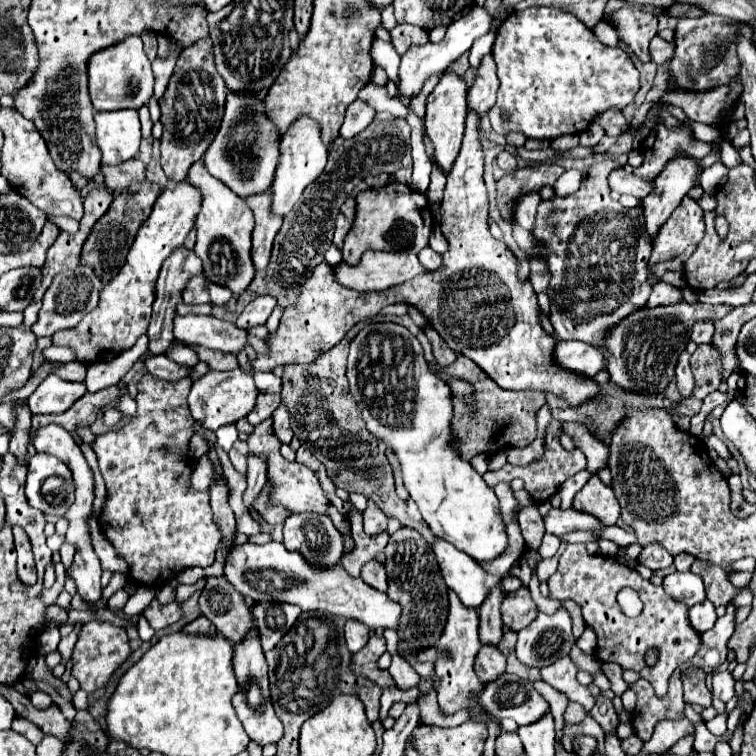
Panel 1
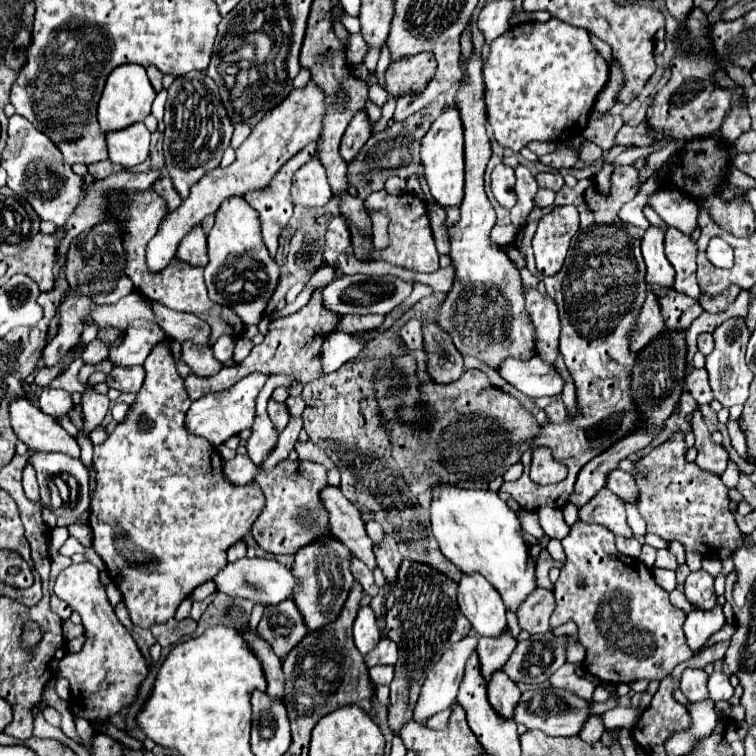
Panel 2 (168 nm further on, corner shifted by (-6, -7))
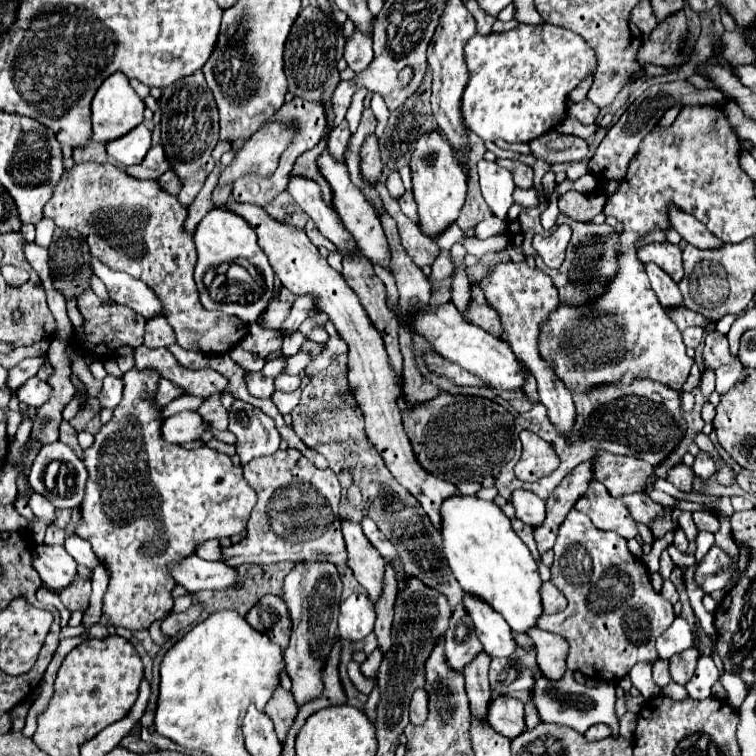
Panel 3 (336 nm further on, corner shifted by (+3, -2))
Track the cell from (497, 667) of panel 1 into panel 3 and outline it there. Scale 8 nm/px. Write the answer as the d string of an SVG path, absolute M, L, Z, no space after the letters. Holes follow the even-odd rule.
M497 697L489 705L489 725L507 739L515 739L525 731L523 703L513 697Z

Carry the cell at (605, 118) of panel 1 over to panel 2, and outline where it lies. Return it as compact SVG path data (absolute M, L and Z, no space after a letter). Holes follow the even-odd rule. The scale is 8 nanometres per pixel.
M622 116L592 118L582 134L586 136L586 140L598 144L598 146L604 148L604 150L610 150L612 146L616 146L616 134L618 134L618 130L620 130L622 126L624 126Z

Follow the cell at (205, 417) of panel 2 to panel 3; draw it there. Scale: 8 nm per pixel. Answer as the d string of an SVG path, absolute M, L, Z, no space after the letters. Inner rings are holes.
M197 409L177 413L161 425L161 435L165 435L167 443L185 443L201 439L203 433L207 433L211 427L201 419Z

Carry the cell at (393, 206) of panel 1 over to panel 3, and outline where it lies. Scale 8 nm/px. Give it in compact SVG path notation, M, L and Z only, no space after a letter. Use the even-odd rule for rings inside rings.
M377 183L375 189L377 189L379 197L381 197L383 203L385 203L385 211L397 221L399 235L401 235L401 243L403 243L403 247L407 249L407 253L409 253L409 257L413 259L413 263L419 265L419 267L433 265L433 261L435 261L437 255L439 255L437 243L433 243L433 239L425 237L425 235L419 231L417 223L413 223L409 217L405 217L405 215L401 213L397 199L393 199L393 197L389 195L389 191L385 189L385 183Z

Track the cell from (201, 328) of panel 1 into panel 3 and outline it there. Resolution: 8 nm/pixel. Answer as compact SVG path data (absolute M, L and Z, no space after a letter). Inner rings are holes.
M93 255L89 257L89 265L93 267L93 273L103 281L109 297L117 305L131 307L133 311L137 311L145 319L151 319L155 315L163 315L161 301L155 297L155 293L145 283L137 281L135 277L131 277L127 273L117 273L117 271L109 269L101 261L97 261L97 257L93 257Z

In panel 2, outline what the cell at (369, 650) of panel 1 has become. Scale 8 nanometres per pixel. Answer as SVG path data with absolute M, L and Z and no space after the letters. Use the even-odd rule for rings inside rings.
M382 638L378 646L364 656L364 662L368 668L381 665L394 665L399 658L398 645L394 644L390 638Z

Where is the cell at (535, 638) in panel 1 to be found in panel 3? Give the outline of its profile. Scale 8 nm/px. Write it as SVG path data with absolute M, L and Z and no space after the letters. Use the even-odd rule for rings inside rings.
M517 647L511 657L493 659L489 667L489 683L493 695L509 695L511 691L527 691L533 685L533 669L537 667L535 651L527 653Z

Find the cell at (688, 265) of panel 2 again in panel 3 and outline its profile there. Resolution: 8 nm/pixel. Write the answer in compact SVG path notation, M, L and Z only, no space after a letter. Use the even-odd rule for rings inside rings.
M647 243L639 249L641 263L655 263L659 269L665 269L667 275L679 283L683 277L683 261L681 249L671 243Z

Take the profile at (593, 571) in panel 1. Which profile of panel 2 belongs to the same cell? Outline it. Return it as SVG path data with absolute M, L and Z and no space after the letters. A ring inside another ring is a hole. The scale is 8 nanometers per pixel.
M576 522L562 546L568 560L554 584L556 608L550 626L566 620L578 624L578 638L586 648L586 672L606 684L630 684L642 678L662 682L680 662L694 656L682 630L686 612L668 600L668 592L654 582L648 566L616 550L608 528Z

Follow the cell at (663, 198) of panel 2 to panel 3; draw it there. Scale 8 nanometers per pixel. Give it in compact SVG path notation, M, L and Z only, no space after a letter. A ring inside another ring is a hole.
M671 207L669 219L671 219L671 227L675 231L679 231L681 237L689 245L695 245L699 249L717 249L717 247L723 247L723 241L717 239L715 235L711 235L709 229L705 229L701 225L701 221L697 221L693 215L689 215L685 211L679 211L677 207Z

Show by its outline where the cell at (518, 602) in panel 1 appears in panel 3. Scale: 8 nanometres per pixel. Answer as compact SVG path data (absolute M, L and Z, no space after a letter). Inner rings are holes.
M551 581L549 583L543 583L541 597L543 597L545 613L559 613L559 611L563 611L567 607L565 595L561 595L561 591L557 591L557 587Z

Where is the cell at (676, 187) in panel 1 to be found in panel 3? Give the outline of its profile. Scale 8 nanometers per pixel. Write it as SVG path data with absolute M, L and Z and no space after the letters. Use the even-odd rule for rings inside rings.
M649 263L645 265L645 271L649 275L649 281L651 281L651 287L659 299L659 303L665 307L665 309L677 309L677 307L685 307L683 299L681 299L681 291L677 287L677 283L673 279L669 279L669 275L661 269L657 269L657 265Z

